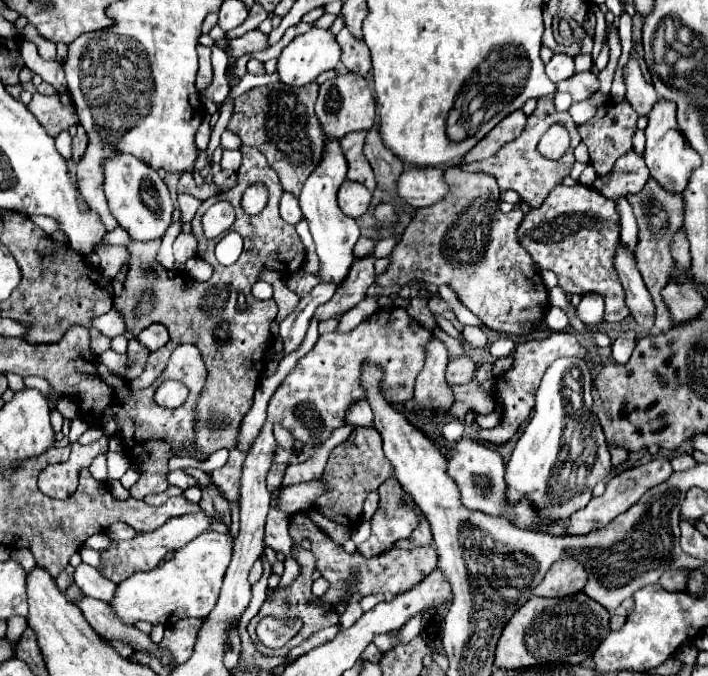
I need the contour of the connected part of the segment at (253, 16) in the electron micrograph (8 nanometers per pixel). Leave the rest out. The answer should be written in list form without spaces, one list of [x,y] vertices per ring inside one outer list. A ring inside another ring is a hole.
[[[254,3],[251,10],[249,11],[248,18],[237,28],[228,31],[226,33],[226,39],[233,39],[241,37],[246,32],[253,30],[268,17],[268,13],[264,10],[261,5]]]

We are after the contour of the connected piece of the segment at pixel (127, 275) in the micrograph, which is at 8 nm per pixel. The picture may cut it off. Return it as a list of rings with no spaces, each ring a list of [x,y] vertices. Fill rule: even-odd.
[[[242,145],[240,153],[242,153],[242,163],[238,169],[238,183],[232,189],[222,191],[212,199],[206,199],[202,207],[198,209],[196,217],[192,219],[192,233],[198,237],[198,255],[214,267],[214,273],[208,281],[200,283],[200,281],[190,279],[188,275],[168,277],[162,265],[154,267],[158,273],[158,281],[152,283],[144,279],[142,267],[138,267],[140,263],[138,259],[154,259],[158,253],[158,241],[146,241],[146,243],[132,241],[132,245],[128,247],[130,259],[124,263],[120,273],[112,279],[114,307],[118,307],[126,315],[126,328],[129,332],[137,337],[152,323],[162,323],[170,333],[168,343],[158,351],[150,353],[144,373],[136,381],[130,381],[130,389],[136,391],[136,389],[150,386],[164,371],[174,347],[181,344],[196,345],[200,349],[202,359],[206,359],[204,365],[208,369],[208,377],[206,377],[206,385],[202,389],[198,409],[196,409],[196,449],[200,449],[200,453],[204,453],[206,457],[222,447],[234,449],[240,421],[252,407],[254,391],[264,373],[264,355],[266,355],[268,341],[270,341],[270,323],[274,321],[278,307],[274,301],[260,301],[252,295],[254,281],[258,281],[258,275],[262,269],[278,271],[288,277],[296,273],[298,269],[302,269],[304,259],[306,259],[306,251],[304,251],[300,237],[296,235],[296,229],[292,225],[284,225],[278,213],[278,205],[280,205],[280,197],[284,189],[280,185],[276,171],[268,165],[266,157],[256,147]],[[254,181],[266,183],[270,191],[270,201],[260,215],[250,217],[250,215],[244,215],[244,211],[240,209],[240,197],[244,189],[252,185]],[[216,199],[226,199],[236,207],[236,221],[232,223],[230,229],[240,233],[244,239],[244,253],[232,267],[222,267],[214,257],[214,247],[220,241],[220,237],[206,239],[202,235],[200,219],[206,213],[206,207],[210,207]],[[240,291],[246,295],[248,311],[254,309],[254,315],[252,313],[244,315],[236,311],[236,299]],[[148,293],[154,299],[154,307],[148,315],[136,317],[136,305]]]

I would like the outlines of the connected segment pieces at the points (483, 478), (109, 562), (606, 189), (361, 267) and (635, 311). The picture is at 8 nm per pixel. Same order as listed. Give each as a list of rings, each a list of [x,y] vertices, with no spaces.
[[[460,439],[448,455],[448,475],[458,483],[462,493],[462,503],[468,509],[480,509],[488,515],[502,515],[506,511],[512,511],[516,513],[518,527],[536,531],[536,525],[532,525],[532,509],[528,509],[528,505],[516,505],[516,509],[504,509],[504,461],[496,451],[488,449],[482,443],[476,443],[474,439]]]
[[[190,513],[190,515],[184,515],[184,517],[172,517],[160,529],[150,531],[150,533],[138,533],[130,541],[112,541],[108,549],[100,551],[100,559],[102,559],[100,573],[102,573],[102,577],[110,579],[112,583],[120,583],[126,577],[134,575],[136,571],[150,571],[164,559],[164,555],[168,551],[180,549],[182,545],[186,545],[188,541],[192,541],[200,533],[208,531],[208,527],[212,523],[218,523],[218,521],[214,517],[208,517],[206,513]]]
[[[628,151],[624,157],[616,161],[614,169],[608,175],[596,177],[592,187],[606,199],[614,201],[620,197],[640,193],[646,181],[648,181],[648,167],[644,165],[642,155],[636,155],[636,151]]]
[[[368,253],[366,257],[358,259],[336,295],[328,303],[320,305],[320,309],[316,309],[316,315],[320,319],[330,319],[332,315],[342,315],[354,305],[358,305],[366,297],[366,289],[374,283],[374,261],[374,253]]]
[[[618,247],[618,253],[616,253],[616,271],[618,271],[618,277],[622,281],[622,287],[626,291],[626,305],[630,309],[630,315],[632,319],[644,329],[652,329],[654,327],[654,317],[656,317],[656,311],[654,311],[654,303],[652,303],[652,297],[642,281],[642,275],[640,271],[636,269],[636,261],[630,253],[624,253],[624,249]]]

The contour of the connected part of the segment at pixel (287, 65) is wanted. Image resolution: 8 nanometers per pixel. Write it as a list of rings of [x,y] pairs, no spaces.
[[[310,29],[298,35],[278,57],[278,79],[290,87],[302,87],[340,61],[340,45],[328,29]]]

